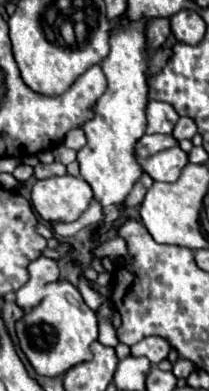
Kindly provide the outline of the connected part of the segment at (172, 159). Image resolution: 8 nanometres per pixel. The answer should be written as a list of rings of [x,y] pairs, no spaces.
[[[178,145],[158,151],[156,155],[140,161],[142,171],[148,173],[154,181],[176,181],[182,169],[188,165],[188,153],[184,153]]]

